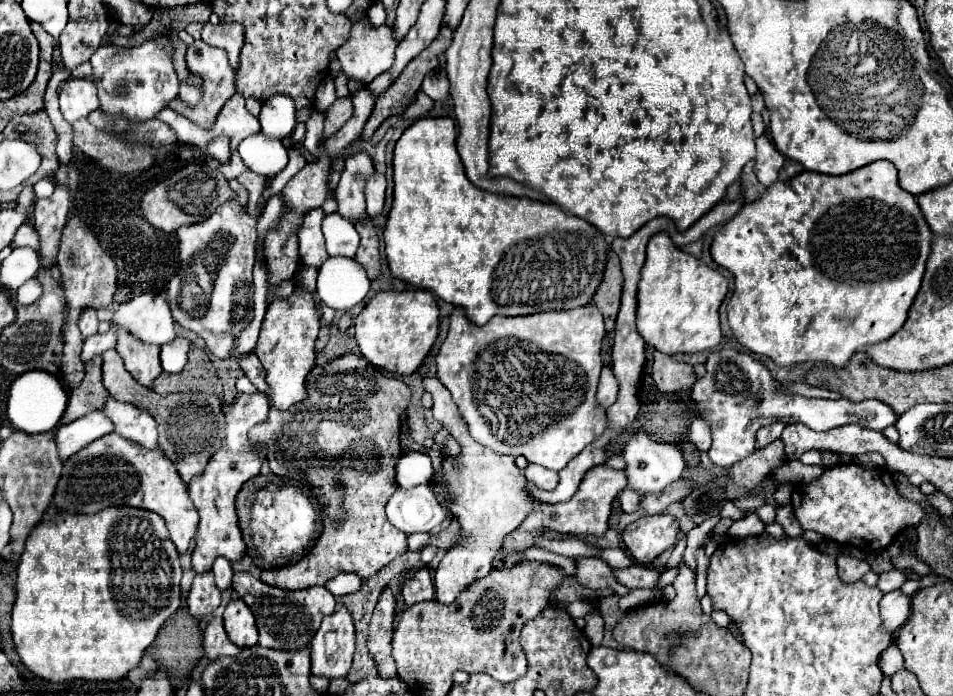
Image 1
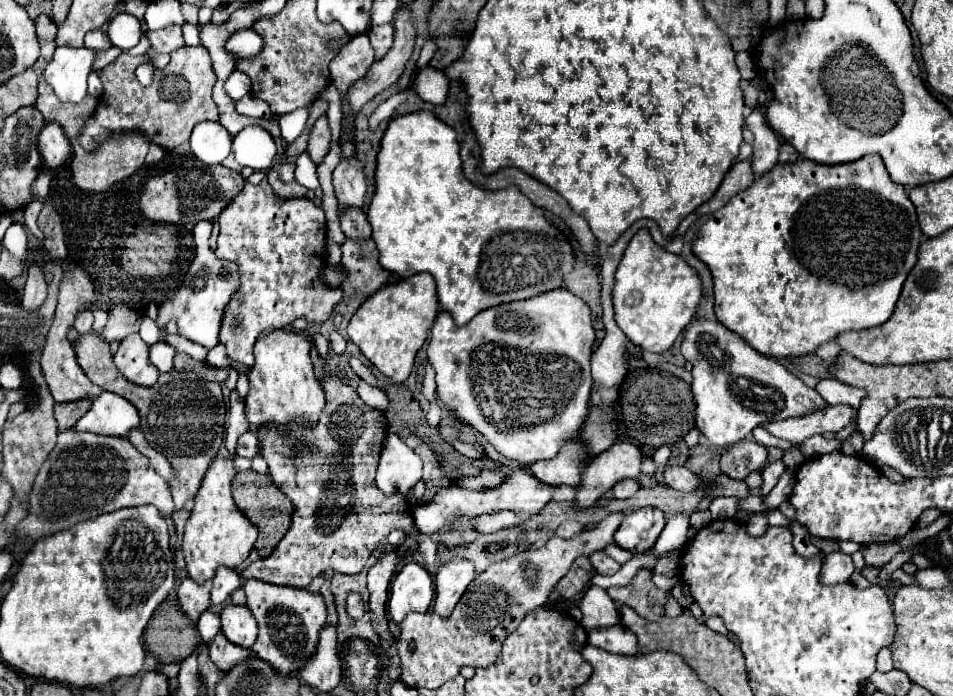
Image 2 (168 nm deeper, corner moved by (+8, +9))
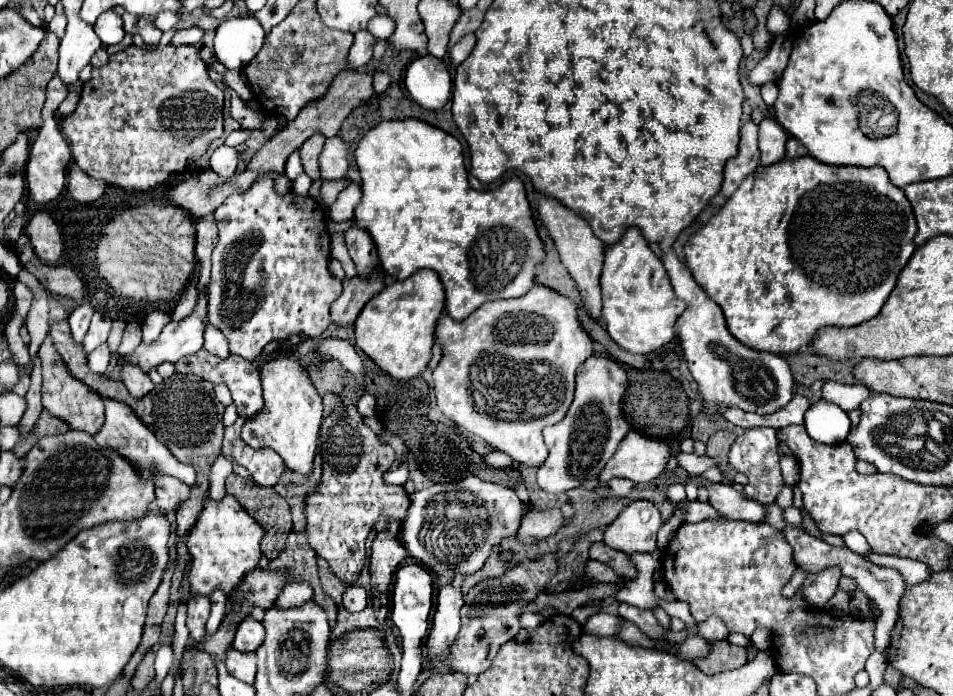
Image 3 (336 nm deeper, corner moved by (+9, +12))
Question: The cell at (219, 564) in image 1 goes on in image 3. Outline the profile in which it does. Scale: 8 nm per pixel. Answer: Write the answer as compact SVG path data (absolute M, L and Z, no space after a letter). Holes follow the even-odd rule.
M216 588L210 594L210 600L212 600L212 612L206 622L206 636L212 636L216 632L216 628L220 626L220 620L224 618L224 612L226 612L226 596L220 588Z

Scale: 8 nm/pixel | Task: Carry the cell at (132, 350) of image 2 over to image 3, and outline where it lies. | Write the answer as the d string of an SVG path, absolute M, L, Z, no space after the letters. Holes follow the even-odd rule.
M126 362L120 368L120 376L122 376L122 382L126 384L126 388L130 390L130 394L136 398L142 398L144 394L148 394L154 388L154 382L150 380L150 376L146 372L140 372L140 368L136 368L136 364Z

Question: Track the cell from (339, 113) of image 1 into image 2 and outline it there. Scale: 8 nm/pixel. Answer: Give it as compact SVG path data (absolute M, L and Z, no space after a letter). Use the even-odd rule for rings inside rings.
M321 117L321 119L317 119L317 123L311 129L307 153L313 159L313 163L319 165L323 161L323 157L329 153L329 147L331 147L331 129L327 123L327 117Z

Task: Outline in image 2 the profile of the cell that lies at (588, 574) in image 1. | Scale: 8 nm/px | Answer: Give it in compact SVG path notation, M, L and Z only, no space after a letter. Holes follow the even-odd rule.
M603 551L593 553L589 559L591 559L593 567L597 569L597 573L601 573L601 575L615 575L619 571L619 563L615 559L611 559L609 555L605 555Z

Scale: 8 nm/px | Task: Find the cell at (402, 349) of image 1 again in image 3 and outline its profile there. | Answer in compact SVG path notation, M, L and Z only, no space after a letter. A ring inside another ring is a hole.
M420 270L402 282L386 286L358 314L354 322L356 346L394 380L418 376L432 356L434 324L444 310L444 286L432 270Z

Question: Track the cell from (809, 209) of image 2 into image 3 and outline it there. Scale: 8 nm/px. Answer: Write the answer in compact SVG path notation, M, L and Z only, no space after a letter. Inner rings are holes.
M802 156L796 160L784 158L772 166L760 166L754 174L750 174L738 186L738 190L726 200L726 204L718 210L718 214L714 214L694 236L690 236L690 240L684 246L684 254L686 254L688 268L690 268L692 276L696 278L696 282L708 292L708 298L714 300L722 308L722 312L726 316L726 324L734 338L738 338L744 346L758 350L758 352L796 354L800 348L810 346L814 334L820 328L858 326L862 322L876 318L880 314L880 310L884 308L890 292L894 290L898 274L902 272L902 268L908 264L912 252L916 250L914 236L916 236L916 218L912 212L912 206L910 206L908 198L904 196L904 192L890 182L888 172L882 166L872 166L872 168L830 166L830 164L818 162L812 156Z

